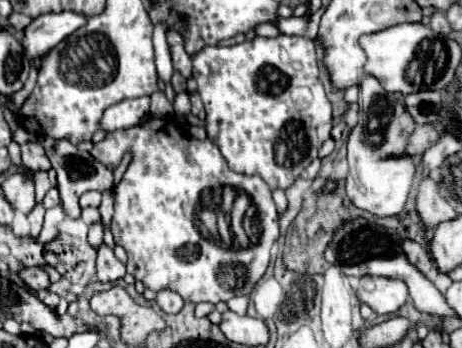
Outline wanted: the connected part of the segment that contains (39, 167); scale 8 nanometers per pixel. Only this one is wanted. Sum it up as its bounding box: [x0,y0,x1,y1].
[21,143,51,173]

